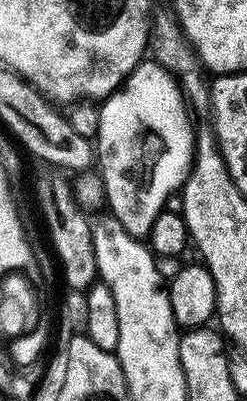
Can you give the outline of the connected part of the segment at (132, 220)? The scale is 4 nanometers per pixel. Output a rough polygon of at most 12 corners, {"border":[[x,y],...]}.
{"border":[[145,59],[101,102],[111,216],[147,238],[192,169],[196,127]]}

